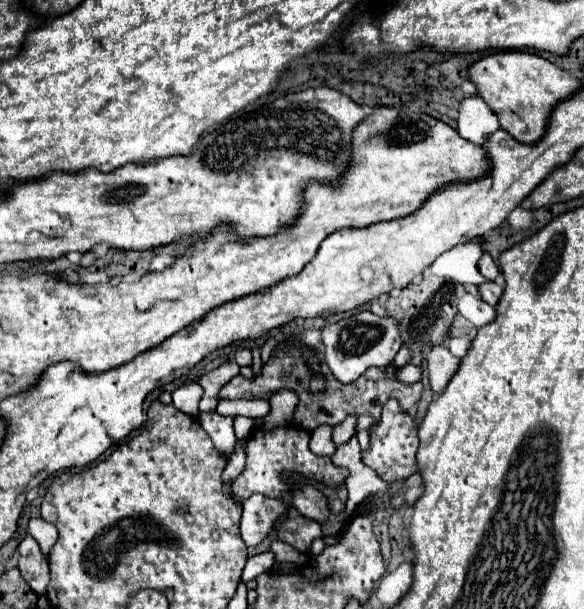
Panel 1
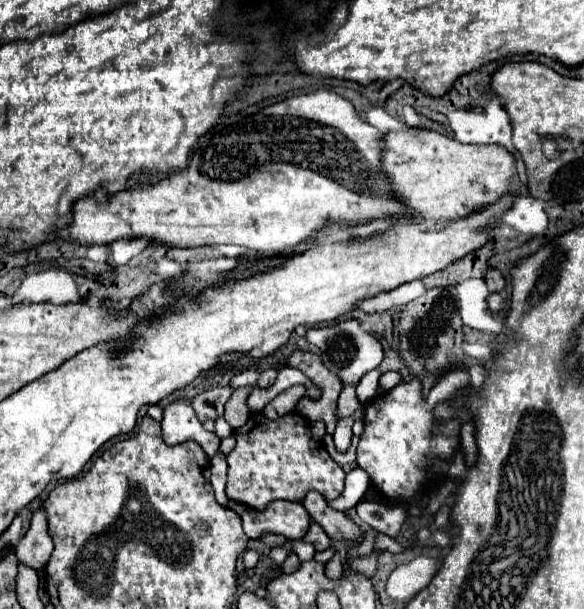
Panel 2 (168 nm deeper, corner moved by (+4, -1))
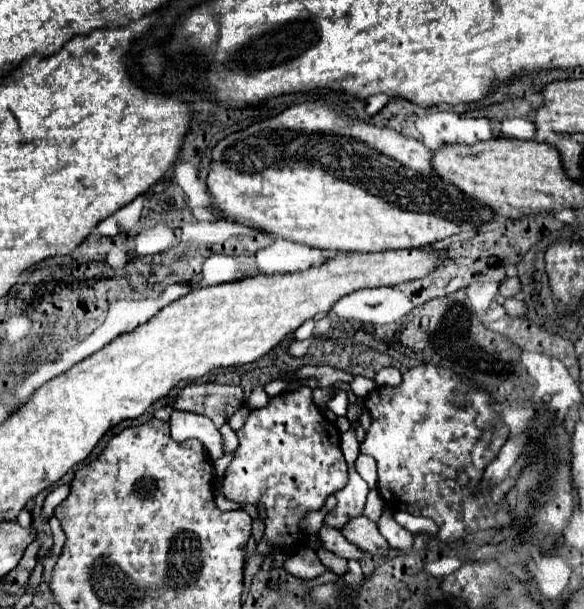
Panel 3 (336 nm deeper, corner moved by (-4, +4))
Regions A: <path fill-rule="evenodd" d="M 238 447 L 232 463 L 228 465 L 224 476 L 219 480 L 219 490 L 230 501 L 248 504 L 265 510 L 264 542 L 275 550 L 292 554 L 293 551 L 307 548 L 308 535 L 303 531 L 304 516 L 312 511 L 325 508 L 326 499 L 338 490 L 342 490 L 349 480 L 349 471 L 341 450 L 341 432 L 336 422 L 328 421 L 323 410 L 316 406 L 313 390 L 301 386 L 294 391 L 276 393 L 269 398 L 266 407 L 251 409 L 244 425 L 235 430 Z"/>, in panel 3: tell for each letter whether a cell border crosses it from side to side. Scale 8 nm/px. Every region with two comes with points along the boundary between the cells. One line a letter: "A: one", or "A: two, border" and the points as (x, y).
A: one

